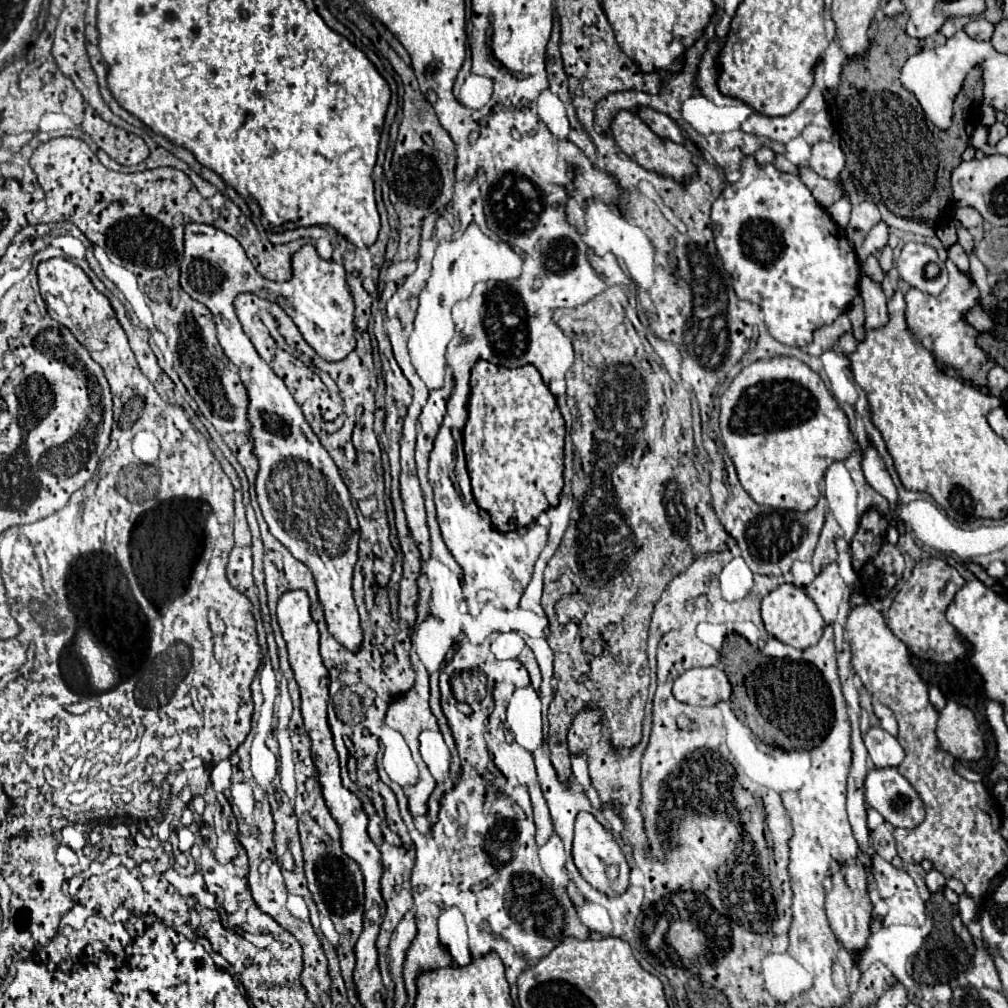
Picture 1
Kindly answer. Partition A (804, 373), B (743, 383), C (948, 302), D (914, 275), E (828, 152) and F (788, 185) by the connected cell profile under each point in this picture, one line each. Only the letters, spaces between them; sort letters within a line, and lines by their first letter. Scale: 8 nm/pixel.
A B
C
D
E
F

